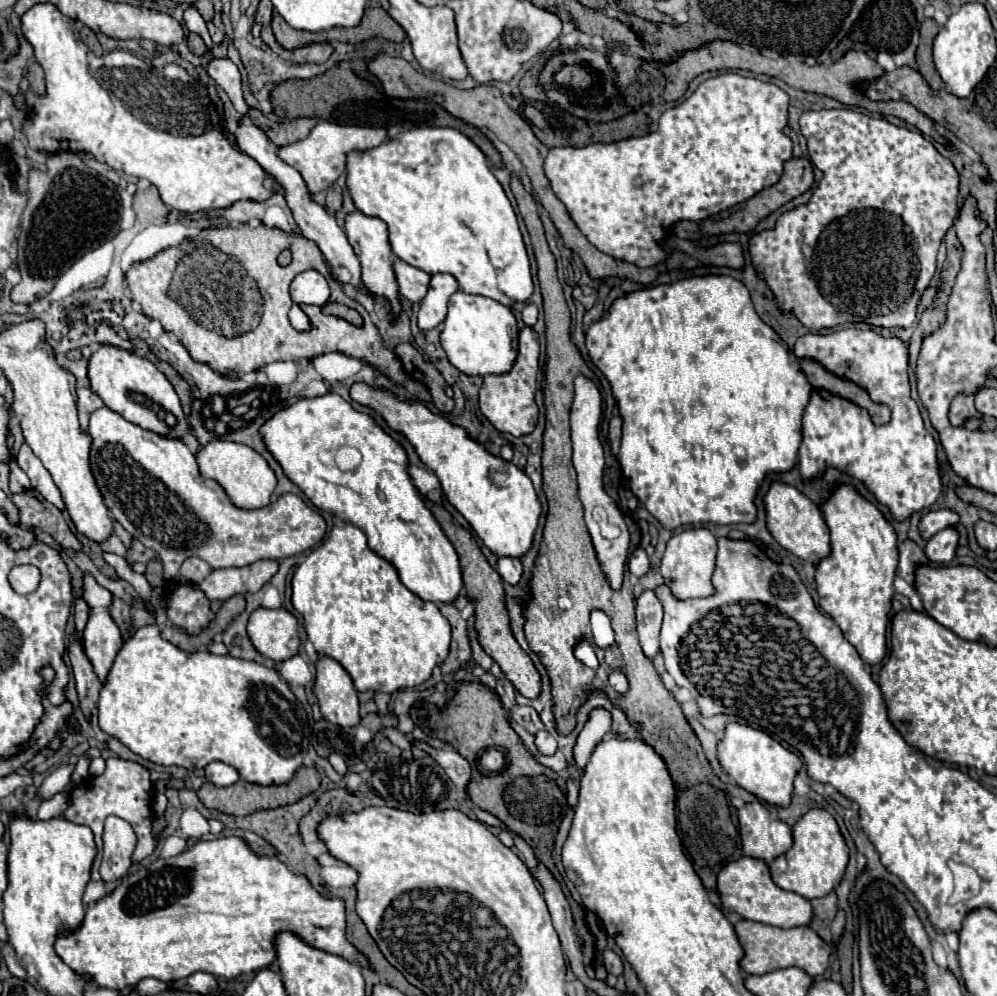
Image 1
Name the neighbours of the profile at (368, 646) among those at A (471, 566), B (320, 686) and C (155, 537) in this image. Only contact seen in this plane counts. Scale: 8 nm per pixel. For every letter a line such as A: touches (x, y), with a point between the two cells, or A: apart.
A: apart
B: touches (343, 668)
C: touches (314, 547)

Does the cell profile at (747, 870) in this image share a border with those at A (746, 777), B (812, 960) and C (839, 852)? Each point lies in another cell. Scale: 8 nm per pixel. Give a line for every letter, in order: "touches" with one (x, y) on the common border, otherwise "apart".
A: apart
B: touches (775, 926)
C: touches (784, 888)

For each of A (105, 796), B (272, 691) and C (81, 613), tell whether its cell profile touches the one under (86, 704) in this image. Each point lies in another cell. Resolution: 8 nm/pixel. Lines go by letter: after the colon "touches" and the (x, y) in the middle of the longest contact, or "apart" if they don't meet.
A: apart
B: touches (98, 697)
C: touches (78, 639)

